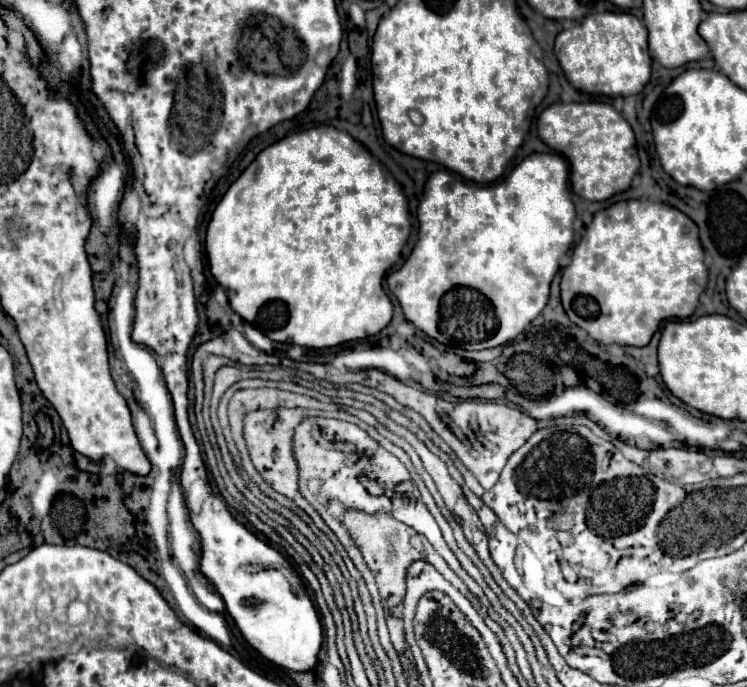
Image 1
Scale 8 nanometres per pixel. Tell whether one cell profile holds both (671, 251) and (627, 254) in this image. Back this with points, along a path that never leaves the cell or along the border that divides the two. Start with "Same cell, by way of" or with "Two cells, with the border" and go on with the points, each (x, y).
Same cell, by way of (660, 245), (653, 254)

